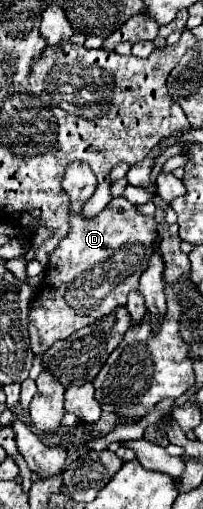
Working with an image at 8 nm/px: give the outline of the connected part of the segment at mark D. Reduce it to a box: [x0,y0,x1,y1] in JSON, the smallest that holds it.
[29,163,159,353]

